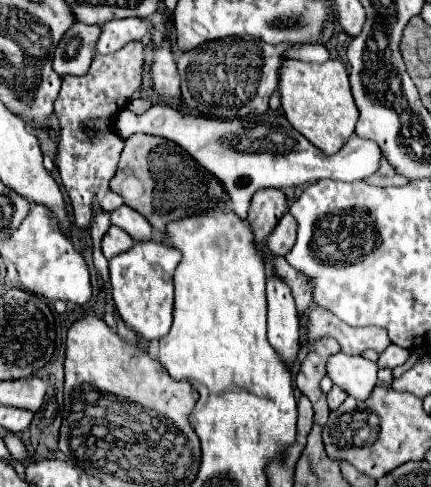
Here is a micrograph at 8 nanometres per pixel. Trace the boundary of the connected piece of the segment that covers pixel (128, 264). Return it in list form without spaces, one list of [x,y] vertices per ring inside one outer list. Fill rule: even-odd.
[[[144,241],[110,261],[110,283],[116,311],[140,337],[162,339],[172,325],[172,273],[180,263],[180,251],[172,245]]]

